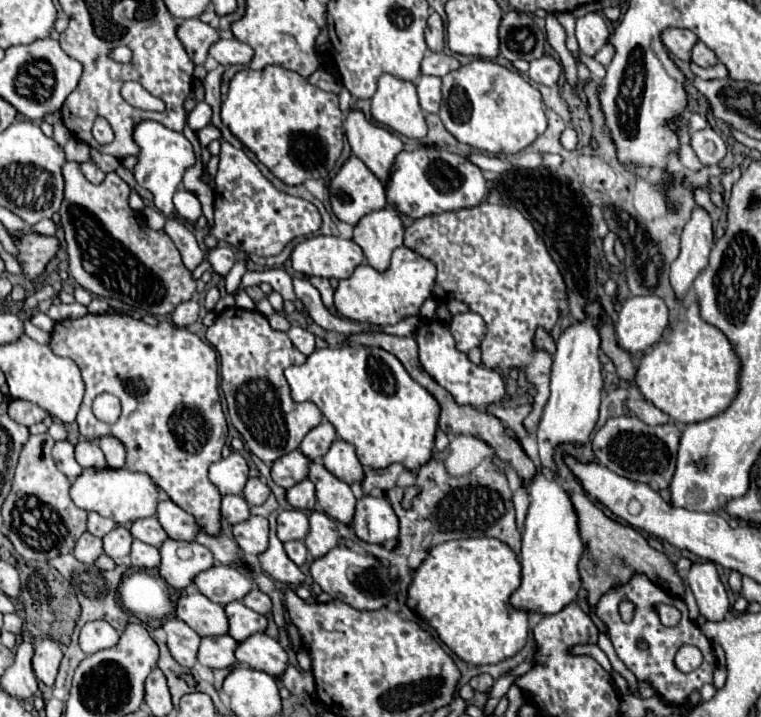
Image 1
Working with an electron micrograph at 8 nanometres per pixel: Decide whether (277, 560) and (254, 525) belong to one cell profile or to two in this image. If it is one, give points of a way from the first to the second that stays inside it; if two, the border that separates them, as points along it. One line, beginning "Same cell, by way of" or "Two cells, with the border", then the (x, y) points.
Two cells, with the border (256, 557), (259, 554), (262, 554), (267, 549), (268, 546), (268, 539), (270, 534), (268, 518)

